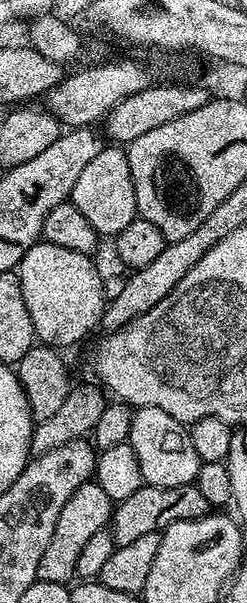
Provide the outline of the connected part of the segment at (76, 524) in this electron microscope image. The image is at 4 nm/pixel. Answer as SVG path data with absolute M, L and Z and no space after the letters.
M93 479L81 483L73 495L69 495L69 503L61 507L61 515L57 519L57 527L53 527L53 539L49 539L49 547L41 554L41 563L37 563L37 578L45 583L67 585L76 580L77 559L85 548L85 543L93 539L102 529L108 528L111 523L113 502L109 495Z

